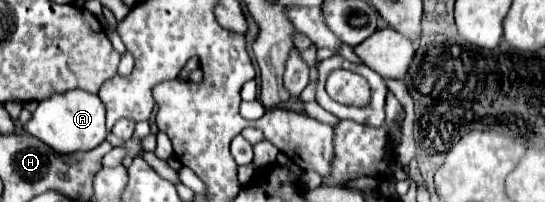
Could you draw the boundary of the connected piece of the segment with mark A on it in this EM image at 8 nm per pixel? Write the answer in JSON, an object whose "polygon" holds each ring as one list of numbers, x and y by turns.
{"polygon":[[76,88,40,100,38,108,32,112,32,118,26,124,22,124,22,128,28,134,42,140,52,150,56,150,58,154,72,154,80,150,92,150,106,138,104,114,106,114,104,104,96,94]]}

